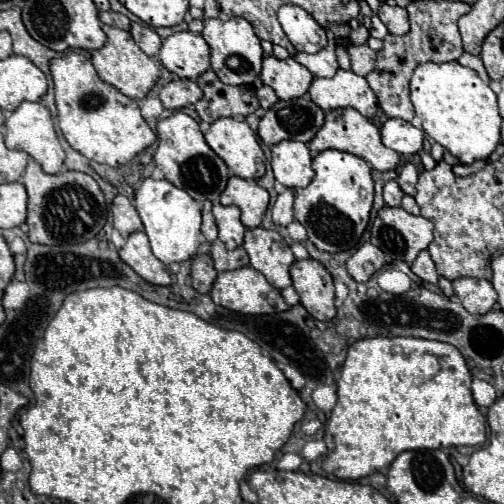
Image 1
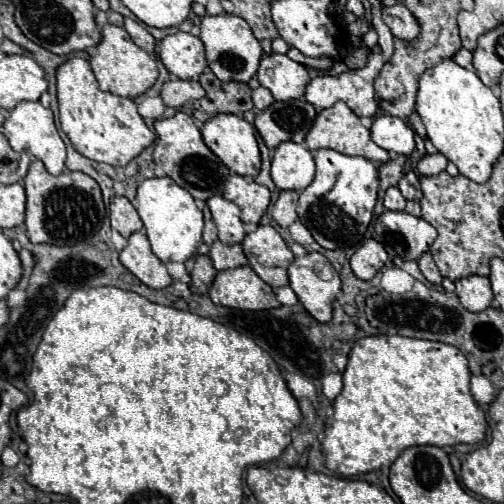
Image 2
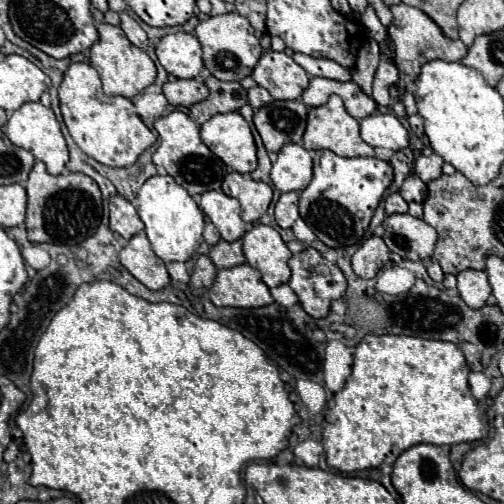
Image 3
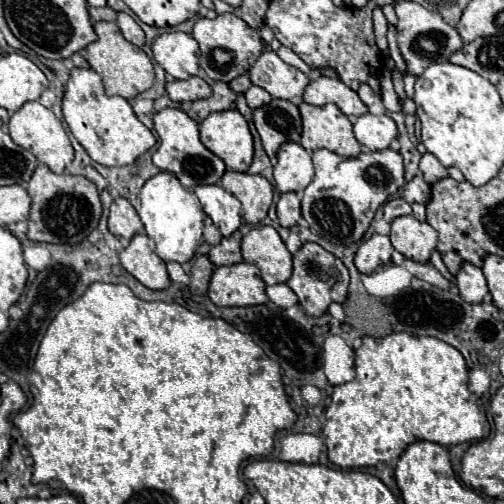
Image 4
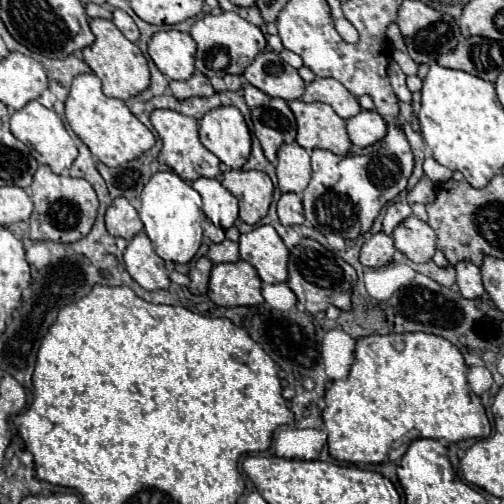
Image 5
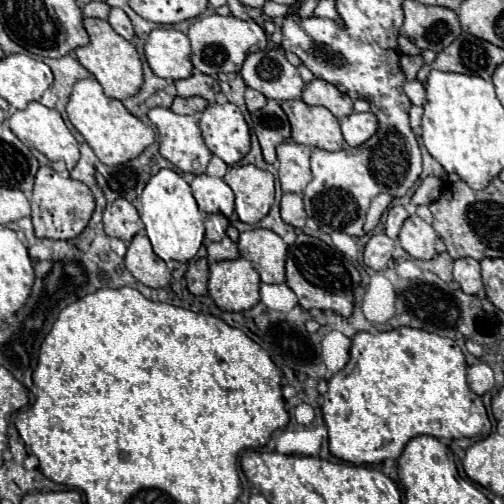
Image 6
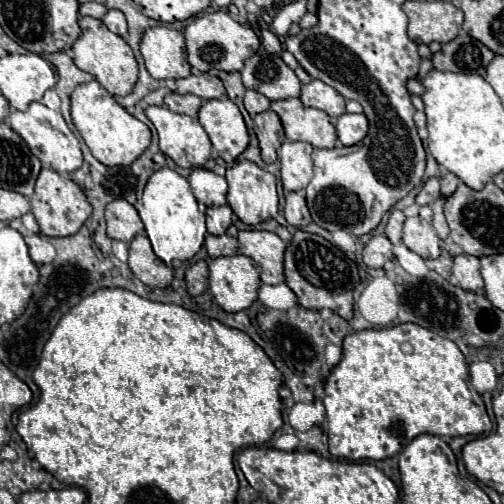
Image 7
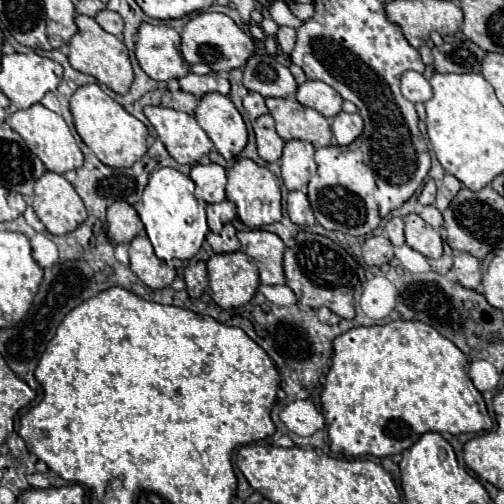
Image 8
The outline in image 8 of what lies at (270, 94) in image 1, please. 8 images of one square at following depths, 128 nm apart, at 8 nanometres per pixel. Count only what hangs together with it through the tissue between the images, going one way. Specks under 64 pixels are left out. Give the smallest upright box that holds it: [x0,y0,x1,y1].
[243,92,268,123]

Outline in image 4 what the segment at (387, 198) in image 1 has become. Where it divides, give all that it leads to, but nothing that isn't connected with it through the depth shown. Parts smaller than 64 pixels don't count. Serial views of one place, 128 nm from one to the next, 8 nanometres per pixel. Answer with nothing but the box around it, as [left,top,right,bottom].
[384,198,412,222]

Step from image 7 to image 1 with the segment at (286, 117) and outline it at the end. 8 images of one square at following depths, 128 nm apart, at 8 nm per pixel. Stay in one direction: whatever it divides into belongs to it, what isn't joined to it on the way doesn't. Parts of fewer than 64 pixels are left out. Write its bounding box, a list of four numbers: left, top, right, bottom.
[308,108,400,172]

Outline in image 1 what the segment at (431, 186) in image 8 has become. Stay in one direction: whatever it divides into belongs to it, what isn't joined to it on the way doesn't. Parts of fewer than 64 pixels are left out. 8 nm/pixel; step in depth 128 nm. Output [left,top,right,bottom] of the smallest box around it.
[396,164,418,196]

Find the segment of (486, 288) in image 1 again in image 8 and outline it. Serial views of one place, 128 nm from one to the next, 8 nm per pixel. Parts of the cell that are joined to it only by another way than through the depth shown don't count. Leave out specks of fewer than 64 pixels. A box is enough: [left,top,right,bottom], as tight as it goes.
[452,252,482,290]

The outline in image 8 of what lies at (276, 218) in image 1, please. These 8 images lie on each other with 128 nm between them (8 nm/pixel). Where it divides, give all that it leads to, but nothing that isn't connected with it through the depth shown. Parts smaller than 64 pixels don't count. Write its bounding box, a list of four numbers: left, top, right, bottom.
[286,190,316,226]

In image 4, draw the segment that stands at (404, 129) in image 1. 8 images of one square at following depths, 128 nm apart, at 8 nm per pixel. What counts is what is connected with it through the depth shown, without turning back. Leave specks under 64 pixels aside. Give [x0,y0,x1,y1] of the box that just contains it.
[354,114,398,150]

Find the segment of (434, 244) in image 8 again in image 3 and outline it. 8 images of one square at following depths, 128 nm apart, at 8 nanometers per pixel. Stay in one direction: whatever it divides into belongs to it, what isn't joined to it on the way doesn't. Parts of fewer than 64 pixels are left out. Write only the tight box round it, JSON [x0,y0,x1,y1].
[382,214,438,260]

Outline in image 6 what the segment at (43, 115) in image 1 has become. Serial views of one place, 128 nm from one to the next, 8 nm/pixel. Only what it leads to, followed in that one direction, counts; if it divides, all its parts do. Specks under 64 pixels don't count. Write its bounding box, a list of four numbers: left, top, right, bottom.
[8,102,80,172]

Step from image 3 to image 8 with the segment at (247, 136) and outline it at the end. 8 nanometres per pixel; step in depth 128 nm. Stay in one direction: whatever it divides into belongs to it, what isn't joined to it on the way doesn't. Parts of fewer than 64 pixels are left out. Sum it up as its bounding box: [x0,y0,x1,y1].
[196,96,246,162]

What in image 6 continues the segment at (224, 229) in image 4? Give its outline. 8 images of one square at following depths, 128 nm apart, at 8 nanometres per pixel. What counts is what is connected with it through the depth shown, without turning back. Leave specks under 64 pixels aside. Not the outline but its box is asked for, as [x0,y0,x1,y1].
[190,174,234,220]

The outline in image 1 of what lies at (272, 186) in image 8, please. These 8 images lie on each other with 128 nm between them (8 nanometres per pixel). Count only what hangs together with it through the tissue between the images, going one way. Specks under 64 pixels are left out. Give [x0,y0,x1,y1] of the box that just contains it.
[220,176,268,228]

